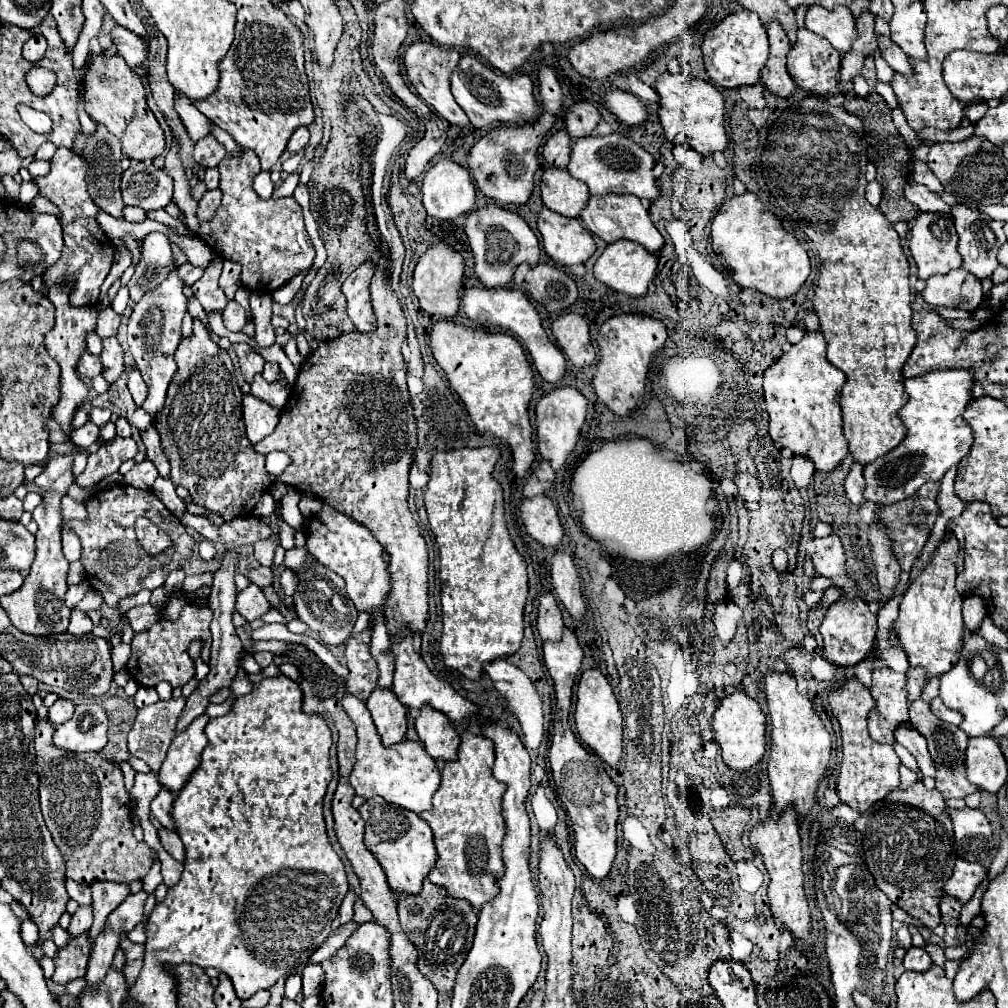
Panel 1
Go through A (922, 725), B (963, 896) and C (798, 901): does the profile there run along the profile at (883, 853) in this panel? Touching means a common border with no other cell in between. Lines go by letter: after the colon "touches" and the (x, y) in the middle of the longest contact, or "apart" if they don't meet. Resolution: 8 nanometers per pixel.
A: touches (940, 793)
B: touches (949, 877)
C: apart

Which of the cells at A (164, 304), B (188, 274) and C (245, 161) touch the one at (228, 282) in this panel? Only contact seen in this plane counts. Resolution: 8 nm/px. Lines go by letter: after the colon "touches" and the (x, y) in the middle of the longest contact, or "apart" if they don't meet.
A: apart
B: apart
C: touches (240, 265)

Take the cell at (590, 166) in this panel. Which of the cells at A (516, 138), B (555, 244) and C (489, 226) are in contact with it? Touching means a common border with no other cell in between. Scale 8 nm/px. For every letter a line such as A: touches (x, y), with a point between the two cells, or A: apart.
A: apart
B: apart
C: apart

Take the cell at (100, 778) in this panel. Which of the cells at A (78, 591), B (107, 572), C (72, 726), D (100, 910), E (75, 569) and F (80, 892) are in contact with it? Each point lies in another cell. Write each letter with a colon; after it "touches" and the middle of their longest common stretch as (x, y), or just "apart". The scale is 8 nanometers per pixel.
A: apart
B: apart
C: touches (68, 750)
D: touches (110, 880)
E: apart
F: touches (78, 881)

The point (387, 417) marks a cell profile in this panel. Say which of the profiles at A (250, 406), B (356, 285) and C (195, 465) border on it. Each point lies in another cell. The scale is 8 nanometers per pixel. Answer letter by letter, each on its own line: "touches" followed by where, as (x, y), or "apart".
A: touches (272, 432)
B: touches (371, 306)
C: touches (257, 451)

